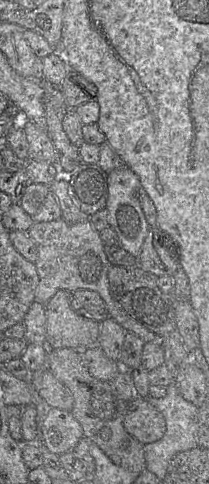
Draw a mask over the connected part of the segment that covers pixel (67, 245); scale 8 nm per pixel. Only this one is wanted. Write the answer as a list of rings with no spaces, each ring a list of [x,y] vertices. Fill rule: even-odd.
[[[62,218],[34,222],[28,233],[37,246],[37,259],[34,263],[39,276],[36,302],[46,304],[59,290],[93,290],[105,302],[109,318],[114,319],[126,332],[135,334],[145,343],[160,340],[156,334],[128,316],[111,296],[108,281],[111,264],[105,255],[100,232],[92,226],[89,219],[75,224],[69,224]]]

